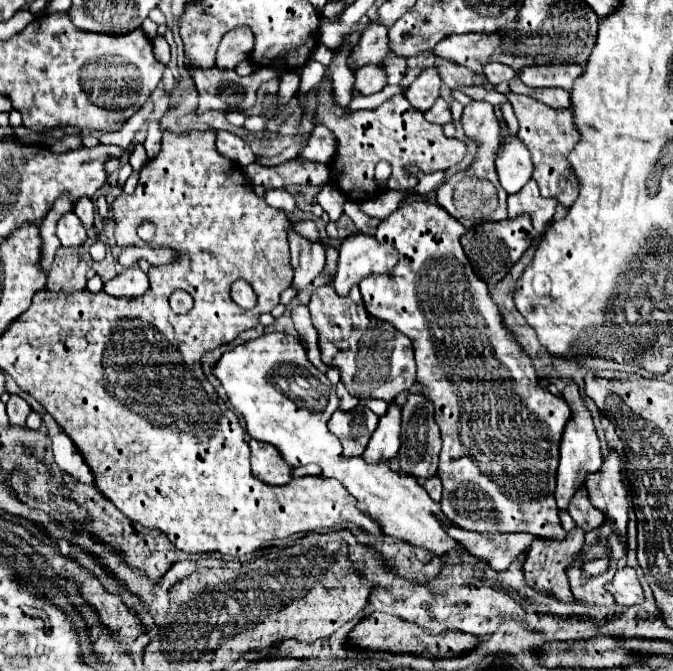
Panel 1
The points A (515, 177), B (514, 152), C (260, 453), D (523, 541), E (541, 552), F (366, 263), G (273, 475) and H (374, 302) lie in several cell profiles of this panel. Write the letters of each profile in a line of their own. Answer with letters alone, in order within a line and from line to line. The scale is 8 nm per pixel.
A B
C G
D
E
F
H

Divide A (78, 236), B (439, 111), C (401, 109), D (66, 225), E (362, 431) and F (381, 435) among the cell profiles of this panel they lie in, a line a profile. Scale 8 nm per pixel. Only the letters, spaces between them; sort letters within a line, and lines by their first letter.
A D
B
C
E
F

